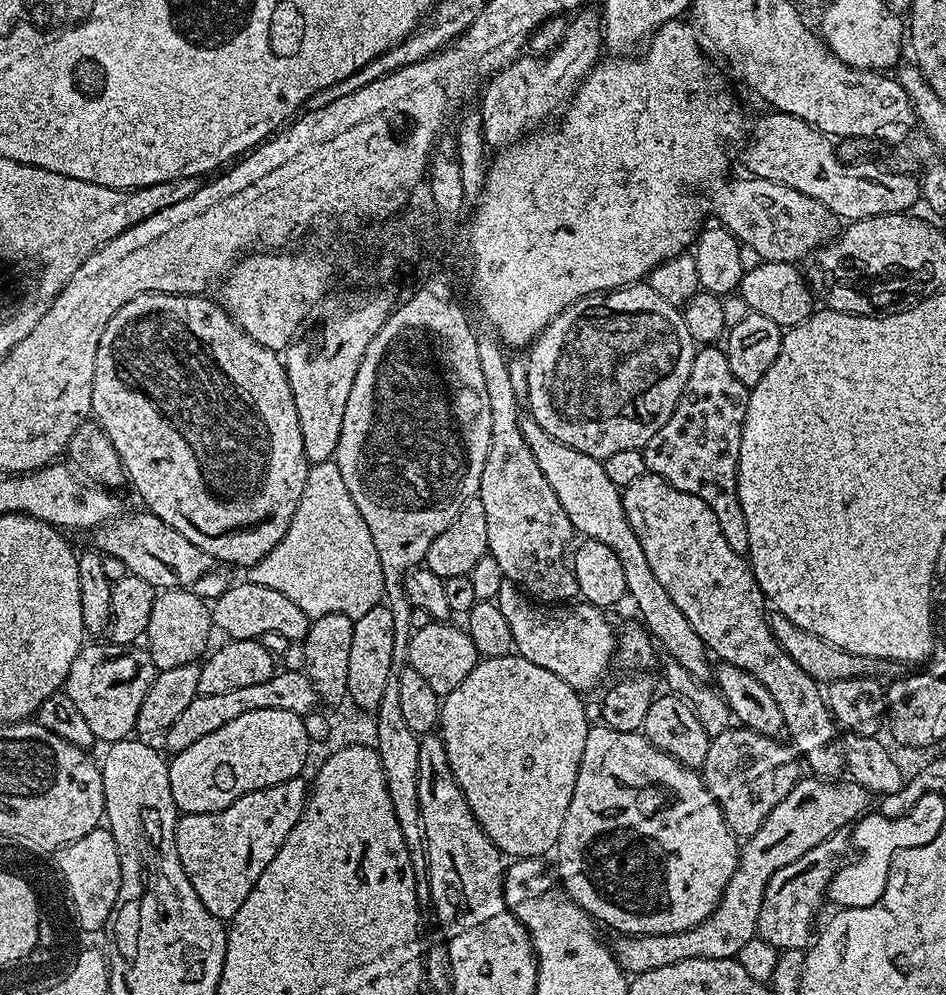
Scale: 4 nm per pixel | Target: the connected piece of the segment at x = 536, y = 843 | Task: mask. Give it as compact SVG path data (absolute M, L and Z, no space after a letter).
M519 654L481 659L458 687L443 697L438 732L444 738L450 770L454 770L474 818L505 857L544 858L556 847L562 822L566 822L566 810L570 810L570 798L574 798L574 782L590 727L580 700L581 693L562 682L558 674L534 666L534 662Z

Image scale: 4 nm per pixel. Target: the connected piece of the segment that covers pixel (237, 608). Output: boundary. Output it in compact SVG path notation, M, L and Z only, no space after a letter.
M247 582L233 583L229 586L220 597L211 601L210 611L213 625L219 631L221 628L228 640L260 640L268 638L264 636L272 635L281 636L284 640L300 642L307 634L310 623L310 617L302 610L298 610L298 606L294 606L294 602L290 602L290 598L286 598L286 594L278 594L278 590L270 590L270 586L258 586Z

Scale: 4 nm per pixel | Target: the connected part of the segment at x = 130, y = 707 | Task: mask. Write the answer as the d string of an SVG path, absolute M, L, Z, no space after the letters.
M88 642L70 662L70 674L64 679L63 692L78 706L97 741L109 744L127 739L135 729L142 699L150 688L156 669L147 649L140 646Z

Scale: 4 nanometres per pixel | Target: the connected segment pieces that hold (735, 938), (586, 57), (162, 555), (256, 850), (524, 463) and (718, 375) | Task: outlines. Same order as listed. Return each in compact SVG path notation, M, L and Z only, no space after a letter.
M801 778L797 780L794 790L790 790L790 794L786 794L786 798L782 798L782 802L778 802L778 806L774 806L770 810L766 822L762 822L762 826L758 826L756 833L743 841L740 861L730 882L726 882L726 890L718 902L718 906L698 926L685 932L675 932L665 936L617 935L614 951L616 960L625 973L635 974L646 970L658 970L658 966L671 966L673 962L682 962L690 958L731 960L742 950L742 946L746 946L746 942L757 939L758 918L762 914L762 898L766 894L766 886L772 875L778 870L782 870L782 866L790 866L790 862L802 858L802 854L806 854L806 850L810 850L813 846L818 846L818 842L826 842L826 838L830 838L830 834L843 832L849 826L856 824L857 820L869 811L870 794L862 785L855 782L840 783L844 782L837 782L832 778Z
M577 11L568 20L565 36L548 55L521 54L485 83L489 84L478 103L484 142L489 149L507 150L516 141L539 129L543 120L552 115L555 117L571 105L577 86L587 78L602 56L602 16L599 11L588 11Z
M140 510L138 514L127 514L117 517L115 520L108 521L93 531L93 547L104 556L116 557L124 566L126 566L129 575L143 578L151 586L158 590L165 588L190 588L198 579L213 571L216 561L210 554L195 546L188 538L183 537L168 523L162 522L160 518L147 510Z
M303 779L287 780L262 790L247 792L233 804L217 812L189 812L176 821L176 849L190 878L190 886L202 898L202 906L225 922L238 914L238 906L246 902L258 874L270 866L270 858L278 854L286 834L294 830L302 818L310 788Z
M488 332L481 333L477 340L491 420L490 447L477 492L486 511L489 555L498 562L505 579L522 587L534 600L553 606L569 603L579 597L580 590L566 561L568 544L574 538L572 523L521 432L522 412L512 387L509 359L504 356L503 345Z
M700 346L690 366L690 378L682 390L682 398L678 398L678 406L674 406L674 414L670 414L670 422L650 438L650 442L642 449L646 458L648 472L660 476L670 486L682 490L686 494L694 494L714 510L714 518L718 518L718 526L730 542L730 550L741 554L747 553L750 534L746 531L746 514L742 514L742 502L738 498L736 471L740 461L742 446L742 430L746 422L746 406L749 389L738 378L734 378L734 370L730 370L730 362L726 358L723 347Z

